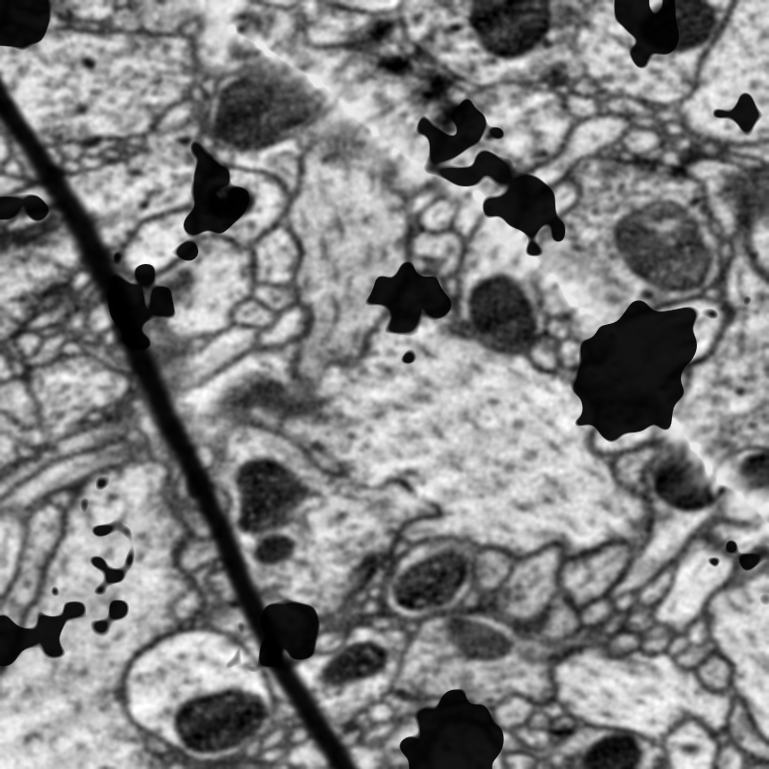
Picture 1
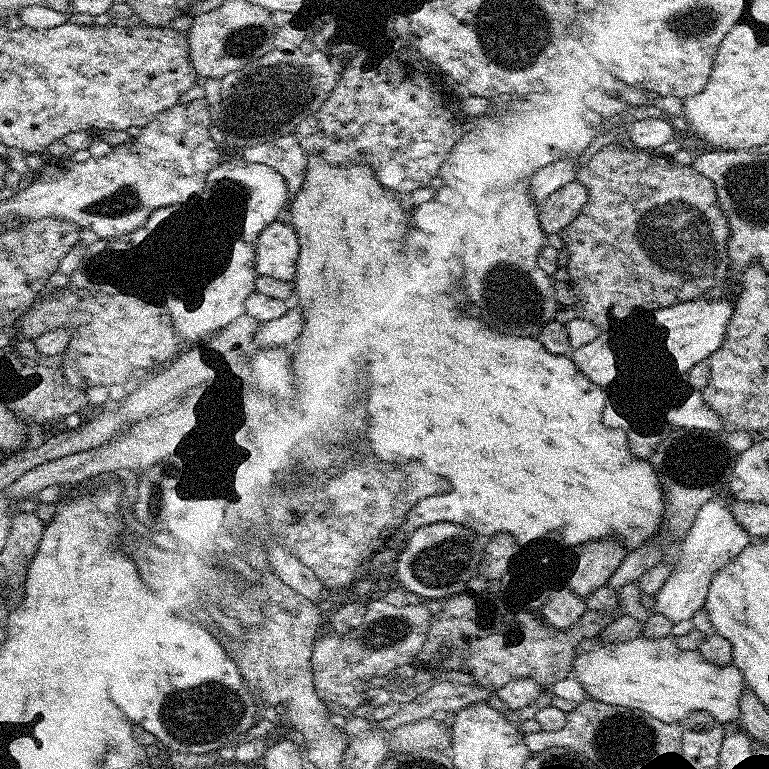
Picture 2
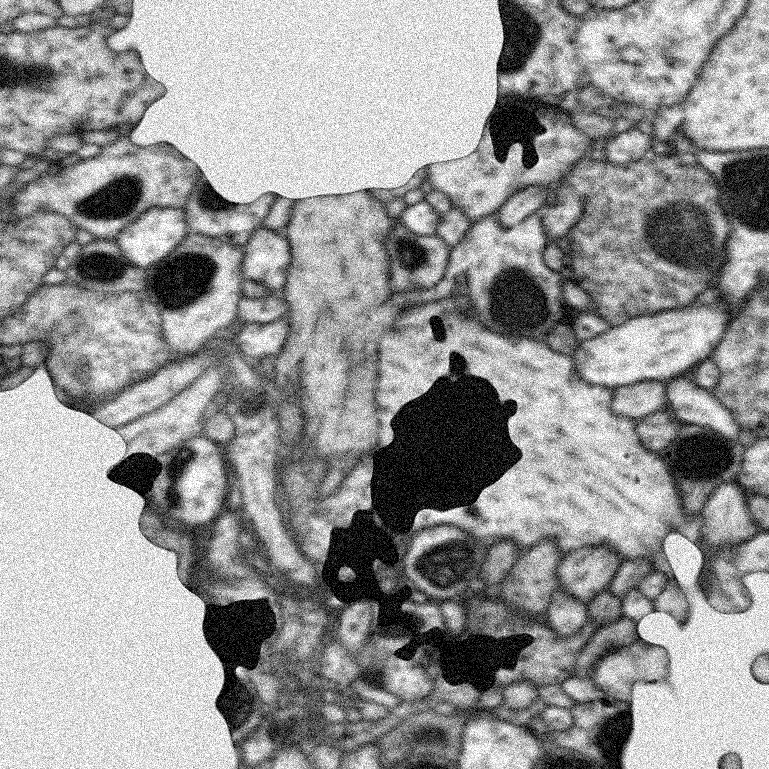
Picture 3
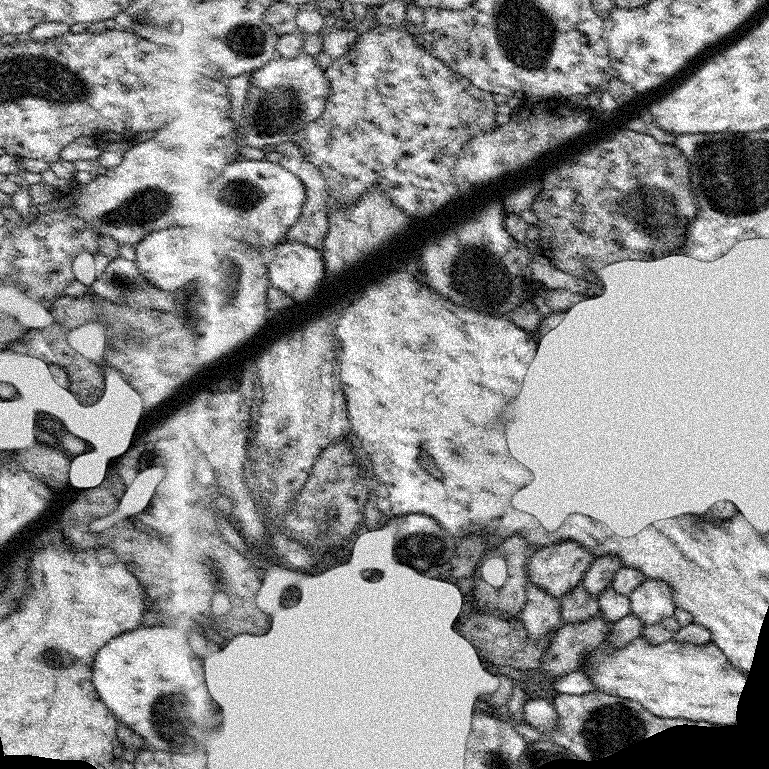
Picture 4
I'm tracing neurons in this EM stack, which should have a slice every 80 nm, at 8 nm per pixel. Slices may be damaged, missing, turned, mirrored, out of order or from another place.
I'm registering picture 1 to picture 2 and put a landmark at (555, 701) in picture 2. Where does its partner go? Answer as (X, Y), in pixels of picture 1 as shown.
(542, 722)

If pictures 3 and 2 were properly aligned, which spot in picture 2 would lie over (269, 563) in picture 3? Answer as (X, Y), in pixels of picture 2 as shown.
(262, 565)

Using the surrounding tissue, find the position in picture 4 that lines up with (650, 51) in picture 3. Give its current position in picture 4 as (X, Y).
(677, 48)

